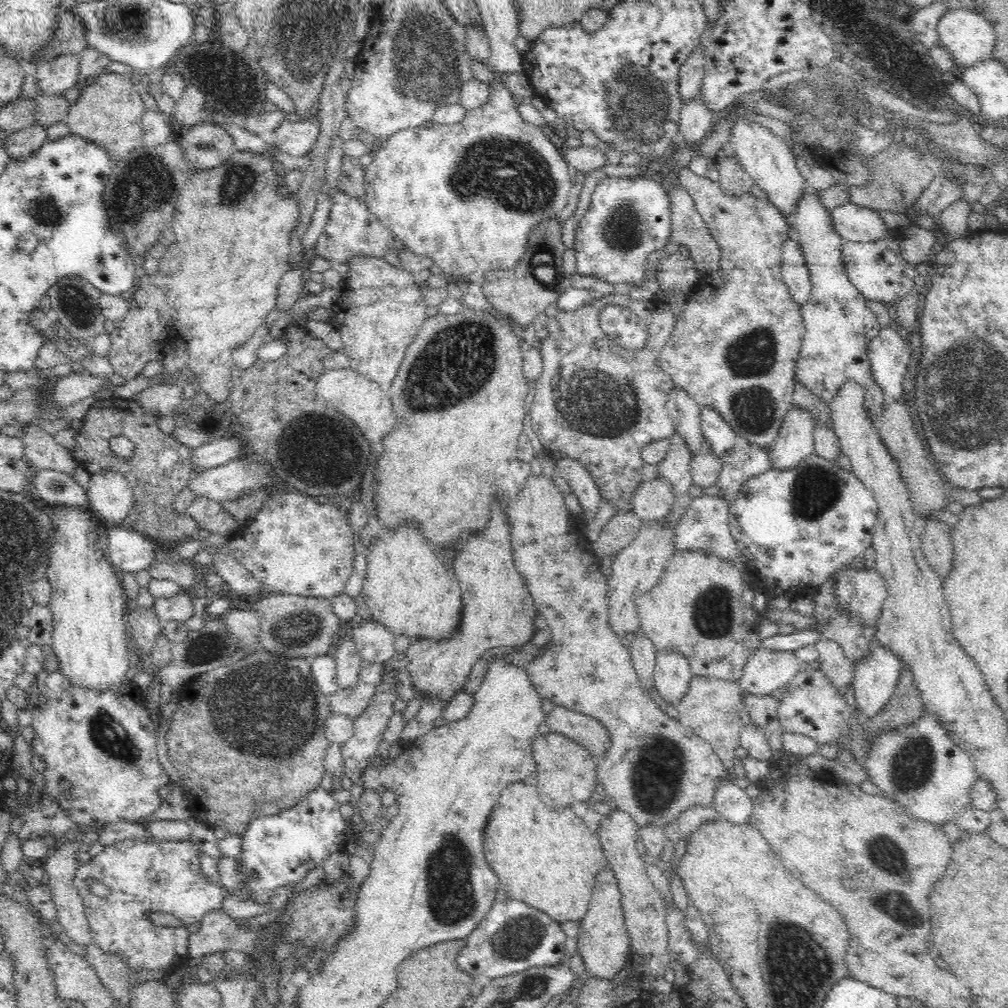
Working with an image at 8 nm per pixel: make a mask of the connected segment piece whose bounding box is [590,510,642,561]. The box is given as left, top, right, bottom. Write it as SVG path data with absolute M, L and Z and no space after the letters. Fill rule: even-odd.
M632 510L615 513L603 526L599 539L591 544L591 550L600 561L604 556L615 556L625 545L634 540L640 526L642 520Z

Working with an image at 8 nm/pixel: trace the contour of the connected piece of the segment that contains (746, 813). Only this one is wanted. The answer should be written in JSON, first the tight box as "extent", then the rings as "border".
{"extent":[713,775,753,824],"border":[[[726,775],[716,786],[713,807],[732,824],[751,823],[753,796]]]}

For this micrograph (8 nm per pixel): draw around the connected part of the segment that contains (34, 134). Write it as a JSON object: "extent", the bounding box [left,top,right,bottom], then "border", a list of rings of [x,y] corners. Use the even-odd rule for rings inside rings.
{"extent":[4,122,47,160],"border":[[[36,122],[31,128],[8,135],[4,147],[10,159],[22,160],[42,147],[44,142],[47,142],[47,130]]]}

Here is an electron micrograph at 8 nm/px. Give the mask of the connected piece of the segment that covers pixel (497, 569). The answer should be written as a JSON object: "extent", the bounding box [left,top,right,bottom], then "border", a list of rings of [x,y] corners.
{"extent":[402,502,537,703],"border":[[[498,502],[492,504],[488,528],[468,538],[468,546],[464,544],[453,560],[464,598],[459,632],[446,640],[416,638],[402,657],[415,692],[423,698],[431,696],[444,703],[450,702],[466,684],[478,660],[490,655],[494,648],[522,647],[537,636],[537,608],[523,576],[515,567],[510,548],[510,526],[500,506]]]}

